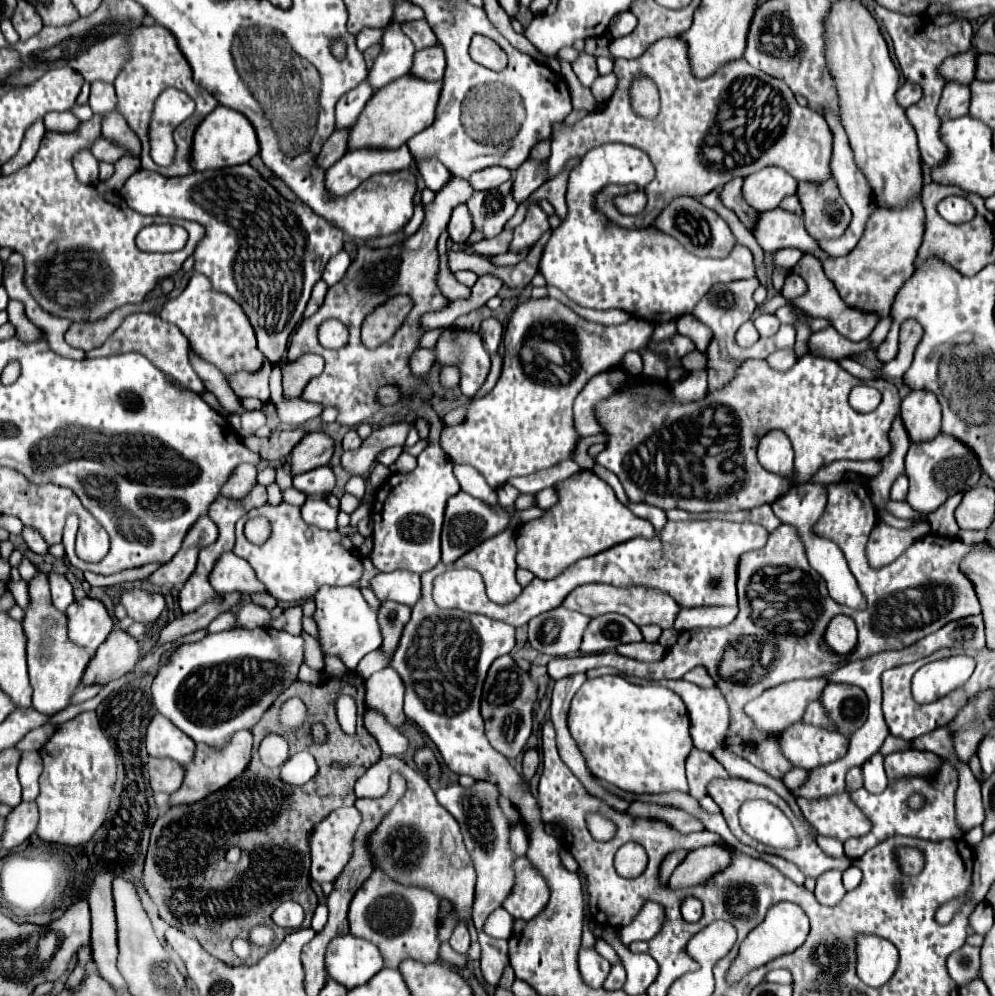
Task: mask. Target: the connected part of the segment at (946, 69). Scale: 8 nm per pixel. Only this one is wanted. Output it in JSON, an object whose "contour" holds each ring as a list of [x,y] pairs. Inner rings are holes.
{"contour":[[[970,49],[966,53],[960,53],[956,57],[948,57],[940,67],[938,67],[938,75],[950,83],[950,81],[958,81],[962,85],[968,85],[974,79],[974,65],[976,65],[976,53]]]}

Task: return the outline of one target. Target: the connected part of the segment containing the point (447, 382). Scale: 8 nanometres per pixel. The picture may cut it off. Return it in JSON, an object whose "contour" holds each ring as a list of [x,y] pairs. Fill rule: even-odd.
{"contour":[[[444,367],[442,373],[440,373],[440,385],[444,389],[456,387],[458,385],[458,379],[460,379],[460,375],[458,375],[458,369],[456,367]]]}

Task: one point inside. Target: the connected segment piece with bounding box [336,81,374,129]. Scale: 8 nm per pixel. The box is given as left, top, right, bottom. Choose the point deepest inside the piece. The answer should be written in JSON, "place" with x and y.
{"place":[349,107]}

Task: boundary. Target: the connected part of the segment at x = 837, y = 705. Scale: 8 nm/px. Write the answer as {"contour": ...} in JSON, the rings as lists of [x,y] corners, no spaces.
{"contour":[[[828,683],[820,697],[826,715],[834,723],[834,731],[850,737],[856,733],[868,715],[868,699],[860,687],[844,683]]]}

